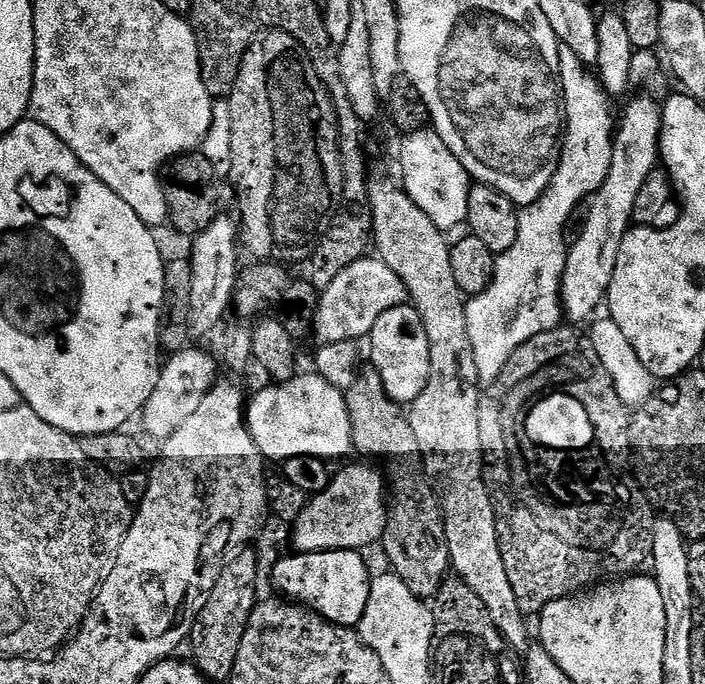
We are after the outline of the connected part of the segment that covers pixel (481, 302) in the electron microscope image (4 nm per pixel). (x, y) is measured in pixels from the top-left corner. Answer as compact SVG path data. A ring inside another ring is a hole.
M568 62L561 63L560 86L567 90L566 131L562 137L554 178L534 203L525 204L519 209L517 241L510 249L495 257L488 289L465 303L466 330L476 363L476 378L481 385L495 385L518 346L542 334L552 323L561 321L560 277L569 250L566 240L564 244L564 227L572 211L580 203L581 207L592 193L603 186L612 169L614 118L612 122L612 116L604 109L603 102L595 100L594 89L571 89L571 84L572 68ZM537 295L548 302L549 310L532 302Z

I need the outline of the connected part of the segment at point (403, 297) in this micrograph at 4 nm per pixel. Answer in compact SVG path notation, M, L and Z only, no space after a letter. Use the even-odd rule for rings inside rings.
M363 258L346 266L332 280L324 284L320 293L320 325L316 336L324 344L344 346L356 342L359 336L367 337L374 322L386 310L398 307L409 299L408 291L398 274L390 270L379 258Z

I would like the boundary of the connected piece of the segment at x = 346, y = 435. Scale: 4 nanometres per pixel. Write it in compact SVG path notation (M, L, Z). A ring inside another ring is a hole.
M297 374L292 380L287 380L285 384L273 383L271 387L255 393L247 401L246 420L254 433L256 449L261 452L265 461L283 462L299 456L316 456L319 460L333 462L332 460L338 459L339 456L353 451L348 396L339 388L331 385L322 375L313 375Z

